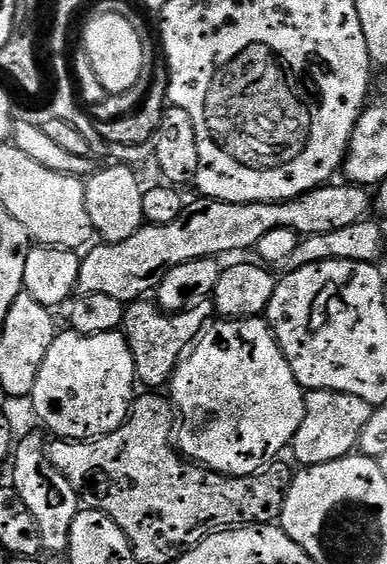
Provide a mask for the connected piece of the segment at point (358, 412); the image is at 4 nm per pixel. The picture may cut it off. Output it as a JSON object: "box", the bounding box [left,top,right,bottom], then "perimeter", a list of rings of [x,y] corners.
{"box":[292,391,371,465],"perimeter":[[[311,391],[306,398],[304,422],[300,422],[300,430],[296,430],[292,441],[292,453],[299,465],[323,464],[351,455],[357,449],[364,426],[368,426],[371,411],[371,404],[364,402],[364,398],[343,392]]]}

